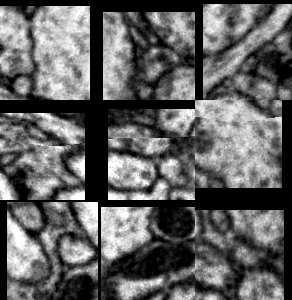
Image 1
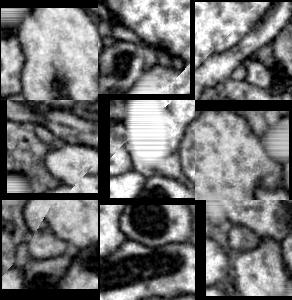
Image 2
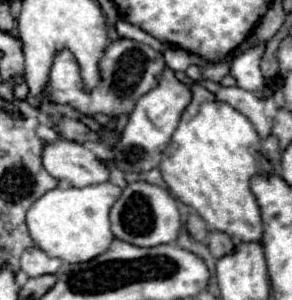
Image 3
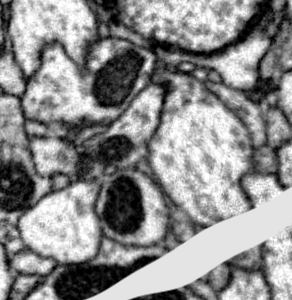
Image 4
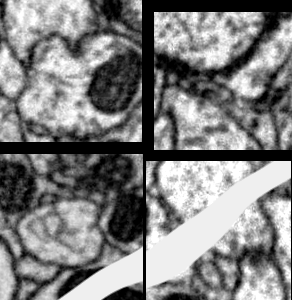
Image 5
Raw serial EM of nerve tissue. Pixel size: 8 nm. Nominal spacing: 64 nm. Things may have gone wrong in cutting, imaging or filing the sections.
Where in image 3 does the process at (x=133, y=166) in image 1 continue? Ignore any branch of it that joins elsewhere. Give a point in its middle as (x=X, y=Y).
(x=66, y=160)

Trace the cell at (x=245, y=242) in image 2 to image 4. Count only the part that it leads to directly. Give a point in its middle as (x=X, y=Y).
(x=220, y=274)

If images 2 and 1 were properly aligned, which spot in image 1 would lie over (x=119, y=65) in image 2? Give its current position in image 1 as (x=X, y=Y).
(x=145, y=68)

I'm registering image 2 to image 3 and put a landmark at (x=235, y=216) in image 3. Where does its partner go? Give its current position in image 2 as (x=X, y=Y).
(x=252, y=205)

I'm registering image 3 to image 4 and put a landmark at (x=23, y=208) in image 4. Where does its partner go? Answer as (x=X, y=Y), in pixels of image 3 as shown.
(x=29, y=202)

